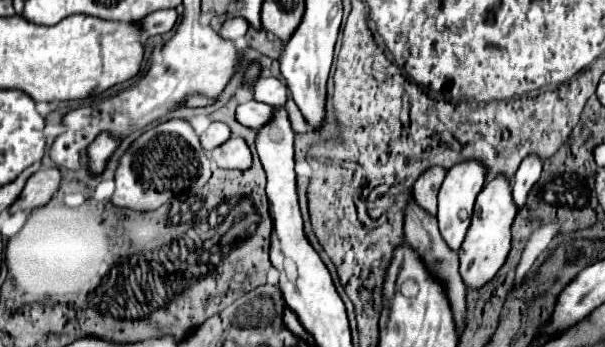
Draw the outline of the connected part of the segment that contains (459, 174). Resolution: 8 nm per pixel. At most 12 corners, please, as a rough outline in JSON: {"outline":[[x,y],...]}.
{"outline":[[461,162],[439,190],[439,230],[455,252],[485,186],[481,162]]}

